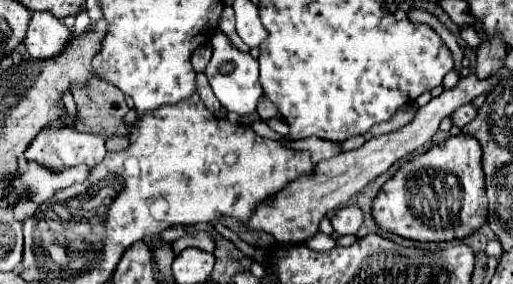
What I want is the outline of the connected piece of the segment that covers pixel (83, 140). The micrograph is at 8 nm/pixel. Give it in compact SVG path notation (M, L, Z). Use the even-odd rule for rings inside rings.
M48 126L38 132L38 136L32 140L32 144L24 154L26 154L26 160L34 160L52 170L62 170L66 166L78 166L78 164L98 166L106 156L106 146L104 146L104 136L100 134L80 132L74 126L62 126L62 128Z

